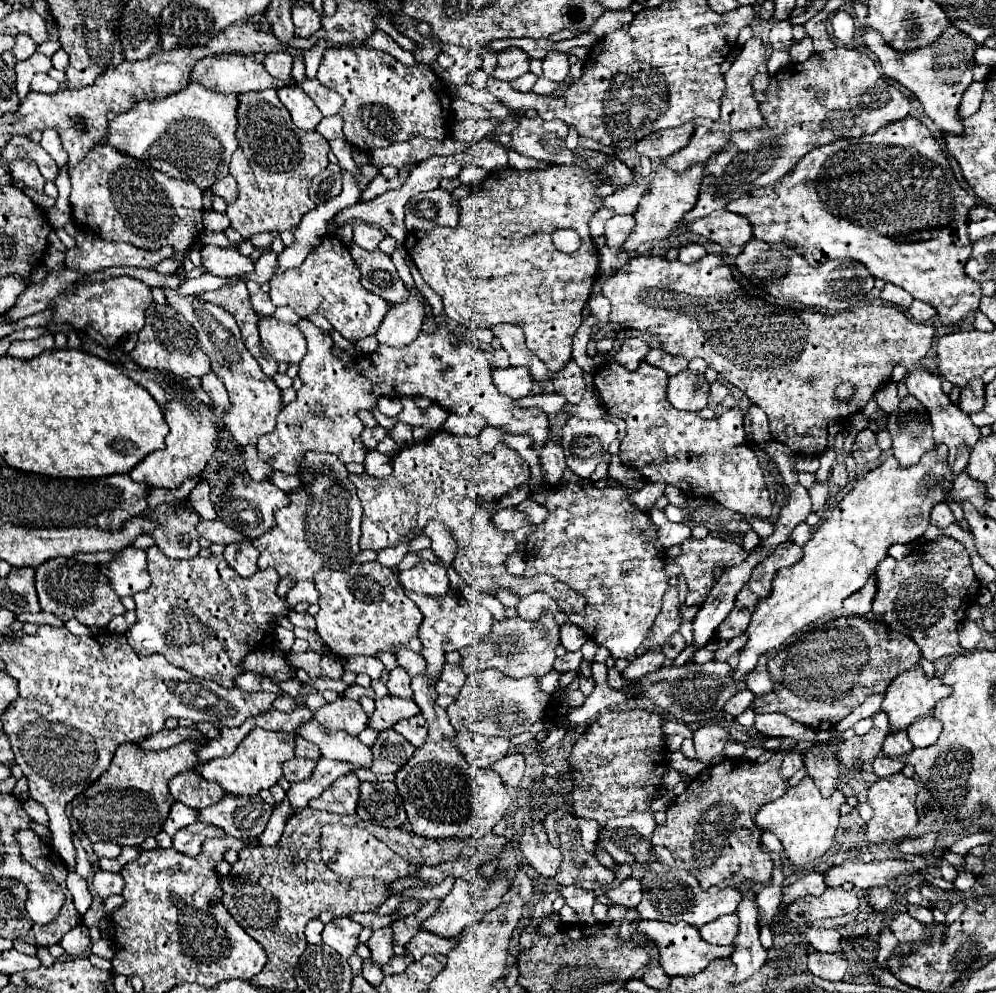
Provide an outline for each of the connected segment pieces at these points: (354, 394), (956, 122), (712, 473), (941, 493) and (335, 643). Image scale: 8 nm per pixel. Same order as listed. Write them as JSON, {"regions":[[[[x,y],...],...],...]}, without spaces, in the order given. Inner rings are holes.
{"regions":[[[[300,319],[298,329],[308,341],[308,353],[300,361],[298,377],[304,385],[298,395],[288,403],[280,415],[276,429],[258,439],[258,457],[270,463],[276,471],[290,475],[300,473],[300,459],[308,451],[332,453],[342,463],[364,463],[366,447],[360,439],[364,431],[362,421],[356,417],[358,409],[376,407],[376,399],[382,395],[390,397],[430,397],[436,405],[448,413],[466,415],[480,413],[488,425],[506,427],[512,435],[528,435],[532,439],[532,451],[540,455],[548,439],[548,417],[542,409],[520,409],[514,401],[506,399],[492,383],[492,365],[476,347],[456,339],[448,329],[440,327],[436,333],[420,333],[408,347],[392,349],[378,347],[370,355],[356,357],[354,363],[344,365],[336,359],[330,349],[332,337],[318,331],[308,319]]],[[[950,25],[940,35],[938,43],[934,43],[932,47],[924,47],[922,51],[914,51],[908,55],[898,55],[894,49],[890,49],[884,43],[884,39],[876,31],[866,31],[864,45],[876,55],[884,73],[890,79],[908,87],[920,99],[926,117],[936,125],[936,129],[940,133],[952,133],[952,135],[964,133],[964,125],[962,125],[962,117],[958,115],[958,107],[960,107],[964,91],[972,83],[974,51],[978,47],[978,45],[974,45],[974,41],[970,41],[970,37],[962,35],[956,27]]],[[[610,359],[596,371],[594,387],[604,407],[610,415],[626,423],[626,437],[618,453],[622,463],[640,471],[648,481],[674,485],[690,497],[710,497],[742,515],[770,517],[772,501],[762,469],[754,451],[744,443],[744,413],[730,409],[706,421],[700,413],[676,411],[666,399],[666,385],[666,371],[646,361],[640,361],[636,371],[628,371],[624,365]]],[[[934,447],[914,467],[898,467],[898,461],[890,455],[878,469],[856,483],[834,507],[832,515],[812,533],[812,539],[802,547],[800,561],[776,571],[770,595],[756,601],[750,625],[744,631],[748,641],[738,651],[738,667],[730,669],[734,681],[744,681],[756,669],[760,655],[778,651],[804,625],[840,611],[842,601],[870,579],[894,543],[912,543],[922,537],[930,525],[932,507],[944,501],[946,487],[954,481],[946,455],[946,447]]],[[[378,561],[370,563],[354,563],[344,571],[320,571],[314,579],[316,589],[320,593],[318,605],[320,611],[316,613],[316,633],[322,637],[324,647],[338,657],[352,657],[352,655],[376,655],[380,651],[394,653],[396,645],[404,645],[416,653],[422,651],[422,643],[418,639],[418,627],[422,623],[422,613],[414,605],[414,601],[404,593],[396,573],[388,567],[382,567]]]]}

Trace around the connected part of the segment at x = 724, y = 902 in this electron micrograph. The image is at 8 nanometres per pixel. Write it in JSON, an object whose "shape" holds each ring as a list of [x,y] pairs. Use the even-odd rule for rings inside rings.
{"shape":[[[630,811],[626,817],[610,819],[598,833],[598,845],[606,849],[606,853],[618,863],[628,865],[632,869],[632,875],[642,883],[642,901],[636,905],[636,911],[642,919],[654,919],[654,921],[686,921],[692,927],[702,927],[704,923],[710,923],[722,915],[736,912],[740,903],[740,891],[734,887],[710,887],[708,891],[702,891],[698,887],[698,881],[684,869],[676,867],[676,861],[672,853],[666,847],[652,845],[652,831],[656,827],[654,811]]]}

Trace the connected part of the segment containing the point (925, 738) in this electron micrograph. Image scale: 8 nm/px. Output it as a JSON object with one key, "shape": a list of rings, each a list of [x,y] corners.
{"shape":[[[924,717],[920,721],[914,721],[906,731],[914,747],[930,747],[938,739],[942,723],[938,723],[934,717]]]}

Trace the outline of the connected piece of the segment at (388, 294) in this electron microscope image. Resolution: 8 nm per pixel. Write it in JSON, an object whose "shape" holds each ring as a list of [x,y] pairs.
{"shape":[[[350,243],[350,255],[360,267],[362,279],[360,283],[380,295],[382,299],[390,303],[402,303],[408,299],[408,289],[404,287],[402,279],[398,277],[398,271],[390,259],[390,255],[382,253],[380,249],[376,251],[366,251],[358,247],[356,243]]]}

